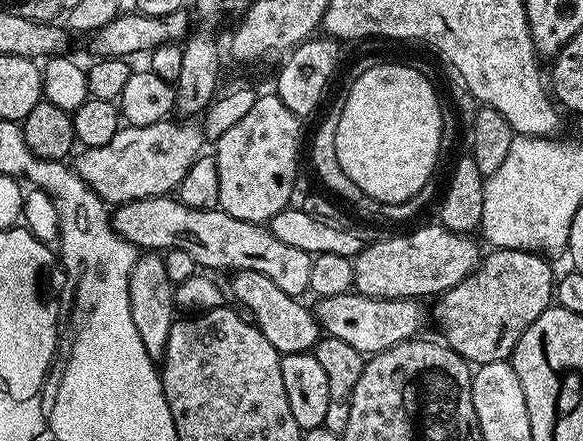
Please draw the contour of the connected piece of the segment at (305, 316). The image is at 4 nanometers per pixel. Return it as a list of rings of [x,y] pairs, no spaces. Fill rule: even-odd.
[[[238,269],[232,277],[233,297],[238,301],[236,304],[245,305],[246,314],[253,313],[249,314],[253,324],[267,339],[267,343],[275,347],[277,353],[308,353],[321,340],[323,330],[317,323],[317,314],[310,306],[308,309],[304,305],[304,300],[287,295],[287,291],[279,291],[279,287],[275,287],[267,275],[259,275],[259,271]]]

